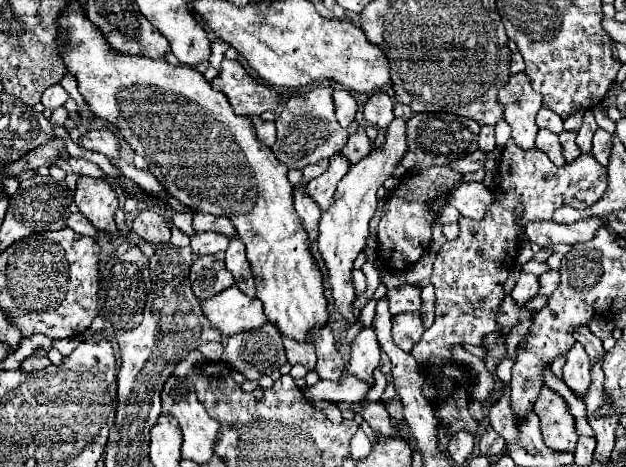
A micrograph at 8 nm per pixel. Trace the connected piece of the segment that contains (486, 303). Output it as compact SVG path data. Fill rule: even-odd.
M512 140L502 152L498 176L500 180L494 186L496 204L492 210L488 210L480 222L460 216L458 238L444 242L436 254L430 276L436 288L436 322L414 346L414 358L448 356L446 346L462 344L464 340L482 346L484 338L500 328L496 322L496 310L504 298L508 270L514 266L520 250L518 238L522 236L522 228L532 220L550 220L560 206L584 210L592 206L592 202L598 202L608 186L606 168L592 154L582 154L578 160L556 168L538 148L522 150ZM516 206L524 208L520 222L516 220Z

